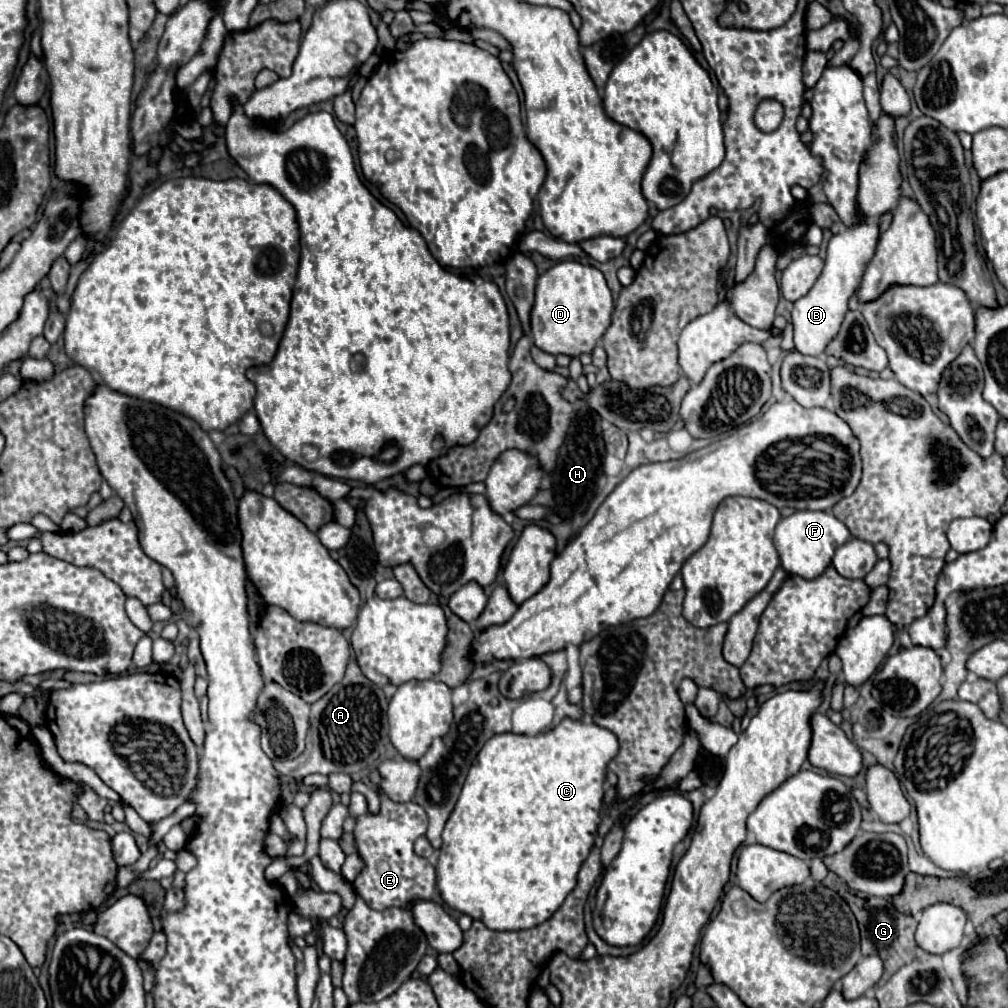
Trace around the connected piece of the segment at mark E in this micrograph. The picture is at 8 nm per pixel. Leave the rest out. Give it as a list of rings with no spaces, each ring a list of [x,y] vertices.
[[[378,789],[378,797],[380,797],[380,811],[376,815],[368,811],[368,803],[362,793],[352,793],[348,805],[350,815],[356,819],[354,837],[358,843],[358,853],[364,861],[364,869],[358,873],[352,885],[356,895],[360,895],[364,901],[368,897],[372,901],[368,903],[368,907],[376,911],[388,907],[410,909],[414,901],[428,901],[436,885],[436,873],[430,861],[414,853],[414,841],[426,833],[428,817],[426,811],[416,801],[396,803],[388,799],[382,793],[382,789]]]

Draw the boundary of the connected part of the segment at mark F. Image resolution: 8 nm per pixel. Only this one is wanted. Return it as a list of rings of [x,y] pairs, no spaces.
[[[794,511],[790,517],[780,519],[774,533],[774,545],[786,573],[804,579],[816,579],[832,561],[836,547],[850,539],[848,527],[838,521],[830,511]]]

